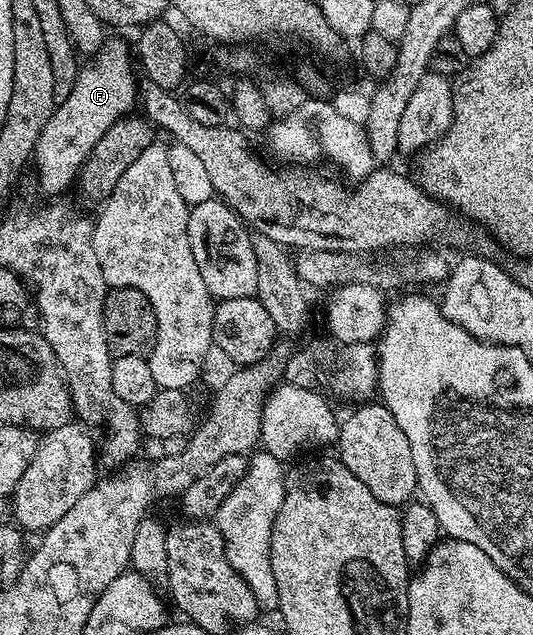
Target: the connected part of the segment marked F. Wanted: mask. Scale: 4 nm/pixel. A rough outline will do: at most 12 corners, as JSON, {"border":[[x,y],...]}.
{"border":[[103,39],[34,147],[46,192],[71,187],[139,103],[131,45]]}

